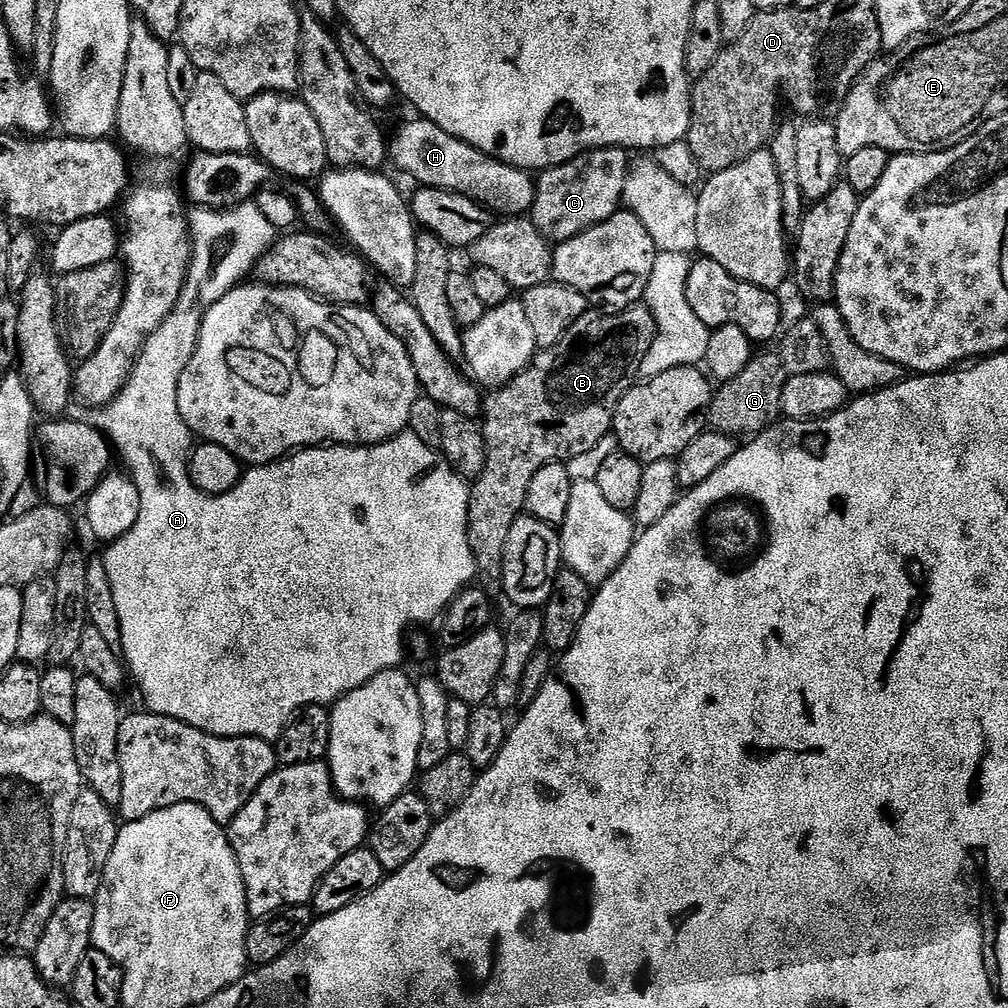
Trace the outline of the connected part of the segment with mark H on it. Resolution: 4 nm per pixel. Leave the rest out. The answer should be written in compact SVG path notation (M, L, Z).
M415 118L404 124L390 140L390 160L408 176L413 176L417 185L425 188L441 188L457 192L466 198L483 204L489 212L504 218L520 218L531 213L536 180L523 168L503 164L493 156L487 156L470 146L465 140L446 134L434 122Z

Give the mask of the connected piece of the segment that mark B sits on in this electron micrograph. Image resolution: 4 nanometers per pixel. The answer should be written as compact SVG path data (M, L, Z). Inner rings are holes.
M645 306L622 308L618 312L589 310L564 331L564 337L556 345L537 351L536 357L528 363L527 368L522 369L511 382L487 393L486 399L482 404L482 427L484 429L484 441L486 442L486 466L482 470L482 474L475 477L468 494L468 541L470 542L470 550L476 559L476 571L481 577L485 576L486 579L496 580L496 582L503 581L506 538L510 538L510 526L514 526L516 519L524 512L526 490L530 490L530 482L534 478L534 474L538 474L538 470L542 470L542 466L547 464L567 462L580 454L586 454L587 451L593 450L594 446L598 445L598 442L603 440L604 436L611 433L612 414L615 412L621 398L632 389L633 384L637 383L639 376L636 375L641 375L643 359L647 351L650 350L655 336L655 318L652 317L650 309Z

